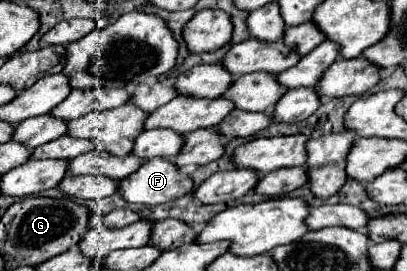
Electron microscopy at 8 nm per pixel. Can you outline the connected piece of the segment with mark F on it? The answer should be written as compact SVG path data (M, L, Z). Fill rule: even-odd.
M151 158L129 178L119 182L119 192L127 202L157 206L175 198L181 198L193 190L193 180L181 174L177 164Z

